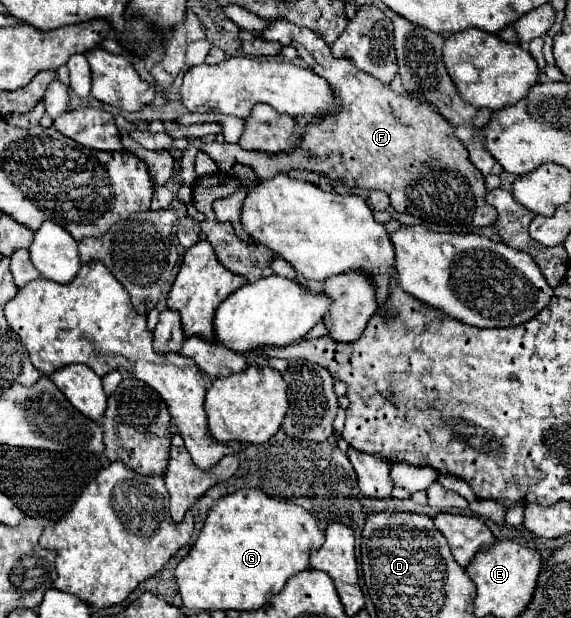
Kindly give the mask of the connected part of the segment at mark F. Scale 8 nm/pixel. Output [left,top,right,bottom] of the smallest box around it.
[187,19,497,227]

